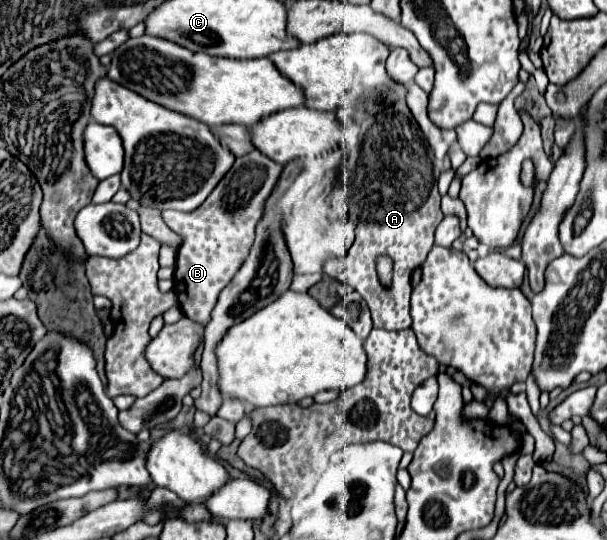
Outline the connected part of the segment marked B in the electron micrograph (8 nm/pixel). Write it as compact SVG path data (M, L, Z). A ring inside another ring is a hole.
M246 153L244 157L234 161L232 169L222 177L222 181L198 209L190 213L162 211L164 223L182 237L176 259L174 291L180 309L188 319L200 325L206 325L210 321L210 313L216 305L218 293L228 285L228 281L248 257L256 223L262 217L264 201L272 193L280 171L282 167L262 153Z

